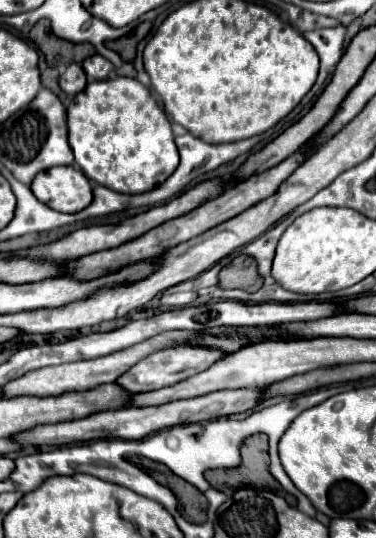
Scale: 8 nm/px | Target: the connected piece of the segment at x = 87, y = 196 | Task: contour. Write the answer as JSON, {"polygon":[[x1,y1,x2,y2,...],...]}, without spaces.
{"polygon":[[57,166,43,170,31,184,33,194,57,212,81,212,91,204,91,184,75,166]]}

